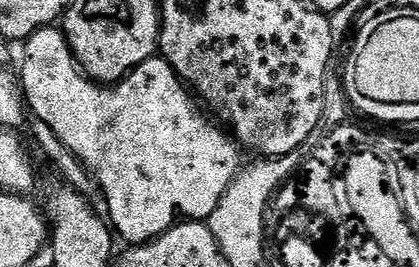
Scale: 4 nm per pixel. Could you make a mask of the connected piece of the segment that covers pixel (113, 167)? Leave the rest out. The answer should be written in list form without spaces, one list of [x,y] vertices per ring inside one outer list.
[[[51,25],[40,28],[36,33],[32,33],[24,40],[23,47],[26,48],[22,51],[20,82],[22,84],[24,102],[29,112],[35,118],[44,121],[44,123],[48,125],[48,128],[52,129],[53,133],[56,133],[56,137],[59,138],[64,146],[66,146],[69,151],[79,159],[83,166],[87,168],[90,174],[94,176],[101,195],[106,198],[105,210],[107,212],[110,211],[108,219],[119,240],[120,238],[127,239],[127,244],[130,245],[148,243],[152,239],[157,239],[158,236],[164,234],[166,230],[179,221],[209,220],[210,214],[216,209],[216,205],[220,201],[220,197],[224,197],[228,185],[238,176],[240,170],[238,151],[240,152],[240,147],[221,126],[218,126],[219,128],[213,127],[213,125],[198,112],[199,104],[192,98],[191,92],[188,90],[186,84],[179,79],[167,59],[155,57],[144,61],[139,67],[135,67],[126,78],[118,80],[118,82],[113,85],[103,85],[91,79],[90,76],[79,67],[78,63],[74,60],[74,54],[68,45],[65,34],[63,34],[57,26]]]

